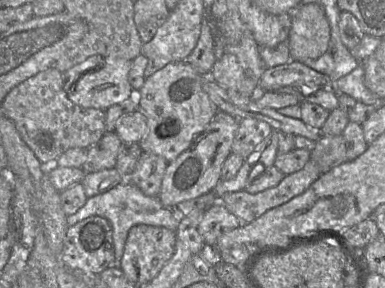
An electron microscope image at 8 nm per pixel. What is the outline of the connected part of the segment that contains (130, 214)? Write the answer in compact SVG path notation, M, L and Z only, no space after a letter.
M124 181L104 193L89 197L85 205L75 214L67 216L67 224L69 227L73 226L90 216L101 216L111 223L115 250L115 262L113 266L117 267L120 267L127 236L133 226L139 224L159 226L176 232L180 222L180 217L176 215L173 208L165 207L158 196L152 197L145 195L137 186L129 181Z

